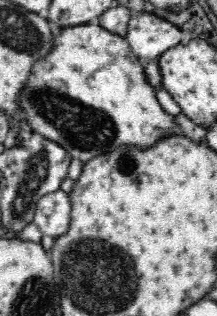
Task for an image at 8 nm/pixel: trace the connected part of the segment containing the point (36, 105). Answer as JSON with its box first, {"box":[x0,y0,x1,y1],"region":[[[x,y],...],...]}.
{"box":[22,25,181,162],"region":[[[80,25],[64,28],[57,36],[56,50],[34,70],[34,78],[26,85],[22,108],[32,130],[60,144],[81,162],[110,154],[122,146],[132,146],[146,152],[160,140],[181,135],[176,114],[166,112],[156,97],[156,88],[149,83],[143,61],[136,56],[125,37],[104,30],[100,25]]]}

